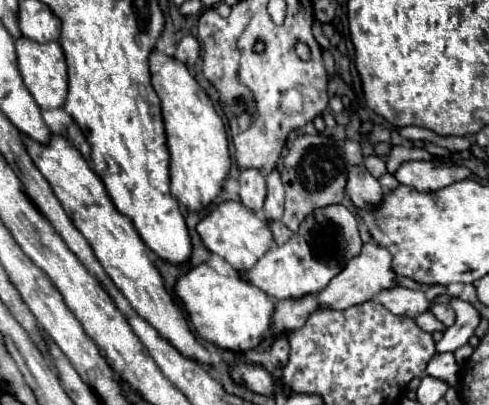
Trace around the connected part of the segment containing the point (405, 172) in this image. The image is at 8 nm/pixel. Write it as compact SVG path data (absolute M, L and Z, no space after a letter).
M406 161L398 167L394 177L398 183L408 185L416 191L428 193L428 191L438 191L442 187L448 187L456 181L462 181L470 177L472 171L464 165L440 165L434 161Z

